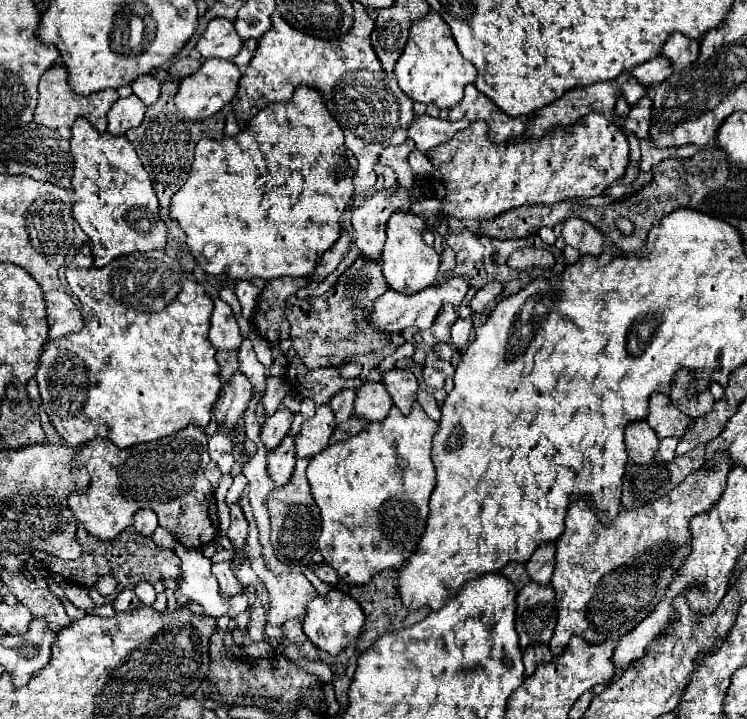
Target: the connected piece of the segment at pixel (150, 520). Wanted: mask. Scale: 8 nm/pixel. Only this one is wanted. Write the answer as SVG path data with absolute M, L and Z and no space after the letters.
M151 509L137 511L135 517L133 517L133 527L135 527L135 531L139 531L139 535L151 537L155 533L155 529L157 529L157 517L155 517L155 513Z

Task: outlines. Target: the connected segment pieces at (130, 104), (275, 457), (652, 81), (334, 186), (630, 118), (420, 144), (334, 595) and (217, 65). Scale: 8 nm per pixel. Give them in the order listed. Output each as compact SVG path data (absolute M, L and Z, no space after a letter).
M131 95L127 99L117 99L107 115L107 119L109 119L107 131L113 135L125 135L129 129L137 127L143 121L145 109L147 107L143 105L143 101L139 101L139 97L135 97L135 95Z
M287 435L281 441L281 445L275 451L269 451L267 455L267 473L273 479L275 487L289 483L293 467L295 467L295 443L293 437Z
M655 57L647 63L641 63L631 71L631 77L635 77L645 87L655 87L663 83L671 75L671 63L665 57Z
M299 85L299 89L295 89L291 101L287 103L271 103L265 109L261 109L261 113L257 113L251 121L249 127L245 131L241 131L235 137L223 137L223 139L201 139L195 147L195 161L189 173L189 179L185 181L185 185L173 195L171 199L171 217L175 221L179 221L181 229L187 233L187 245L197 261L197 265L209 273L209 275L221 275L227 273L231 279L277 279L277 277L311 277L317 269L317 263L321 259L321 255L333 247L333 243L339 239L341 233L341 215L345 211L345 207L349 205L351 197L353 197L353 183L351 183L351 167L347 163L347 155L345 155L345 145L343 145L343 129L339 127L339 123L329 115L321 95L307 87L307 85Z
M641 97L625 117L617 119L617 125L625 133L633 133L637 139L647 139L651 125L651 99Z
M419 115L415 117L415 121L411 121L409 129L407 129L407 137L411 141L415 141L415 147L423 153L427 153L429 149L441 145L441 143L447 143L451 141L451 137L465 129L467 127L467 121L445 121L445 119L433 119L429 115Z
M331 589L325 597L315 597L307 603L307 613L301 623L309 641L319 651L325 651L331 657L335 657L359 637L361 627L363 627L363 611L359 609L359 603L355 603L355 599L351 599L347 593L339 589Z
M207 59L197 73L185 77L179 83L179 91L175 95L175 105L183 115L187 115L193 121L195 119L207 119L207 117L215 115L223 105L227 105L235 97L239 79L241 79L241 71L237 69L237 65L233 61Z

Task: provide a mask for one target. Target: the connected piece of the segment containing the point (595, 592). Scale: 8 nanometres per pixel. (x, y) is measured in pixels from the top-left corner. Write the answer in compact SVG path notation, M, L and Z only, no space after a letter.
M721 451L719 455L715 455L713 471L707 471L707 469L695 471L679 487L675 487L667 497L651 505L639 507L635 511L619 513L611 527L603 527L583 499L569 505L569 511L565 517L565 533L555 543L557 553L555 553L555 571L551 579L551 587L555 591L555 601L557 601L557 625L549 641L549 649L553 657L563 653L571 635L579 635L585 641L597 645L599 641L605 641L605 639L623 637L647 617L649 609L663 599L675 571L681 567L683 559L691 551L691 533L689 533L691 517L711 509L711 505L719 501L725 489L727 473L729 473L729 457L725 451Z

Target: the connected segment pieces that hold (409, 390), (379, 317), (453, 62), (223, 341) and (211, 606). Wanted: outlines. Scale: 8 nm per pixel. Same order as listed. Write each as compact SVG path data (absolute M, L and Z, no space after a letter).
M391 369L383 373L381 383L389 391L395 407L399 407L401 413L409 413L411 405L417 399L417 389L419 389L415 375L407 369Z
M453 277L453 279L447 279L443 281L439 287L431 285L427 289L423 289L423 293L415 293L415 295L401 295L401 293L395 293L393 289L389 289L387 293L383 293L375 305L373 305L373 311L371 315L367 317L367 325L375 331L383 331L387 335L395 335L407 327L417 327L417 329L429 329L441 309L443 303L453 303L455 307L461 305L465 293L469 289L469 279L467 277Z
M429 13L411 25L409 41L395 65L395 77L401 91L413 101L425 105L433 103L439 109L451 109L463 99L465 85L475 81L477 69L459 53L447 23L437 13Z
M215 299L215 309L211 315L209 341L217 351L219 349L235 351L235 349L239 349L239 345L243 341L243 337L239 335L239 327L235 323L231 307L221 299Z
M177 543L175 553L179 555L183 569L183 577L177 581L181 595L203 605L203 609L211 617L235 617L237 613L247 609L247 595L239 593L229 599L223 599L219 595L219 583L211 575L211 561L203 555L201 549L185 549Z

